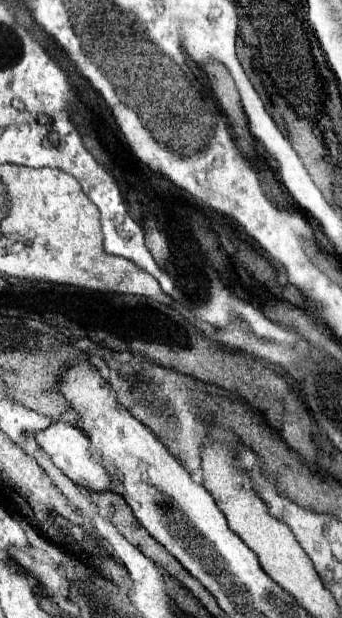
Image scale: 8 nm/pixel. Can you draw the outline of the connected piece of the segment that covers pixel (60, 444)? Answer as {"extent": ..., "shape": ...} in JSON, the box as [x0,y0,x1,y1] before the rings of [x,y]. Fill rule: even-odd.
{"extent":[37,420,113,492],"shape":[[[59,420],[55,422],[55,426],[49,426],[47,430],[39,432],[37,434],[37,442],[39,446],[51,456],[53,464],[69,478],[73,480],[79,488],[85,488],[85,490],[91,490],[91,492],[111,492],[113,484],[111,484],[111,474],[91,456],[89,452],[89,438],[75,426]]]}

